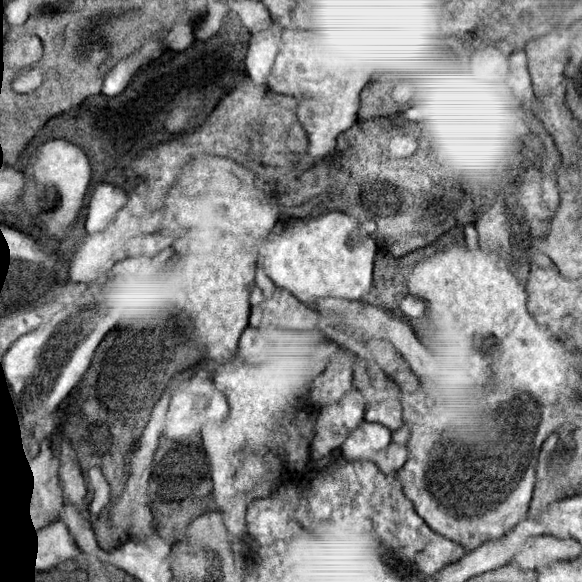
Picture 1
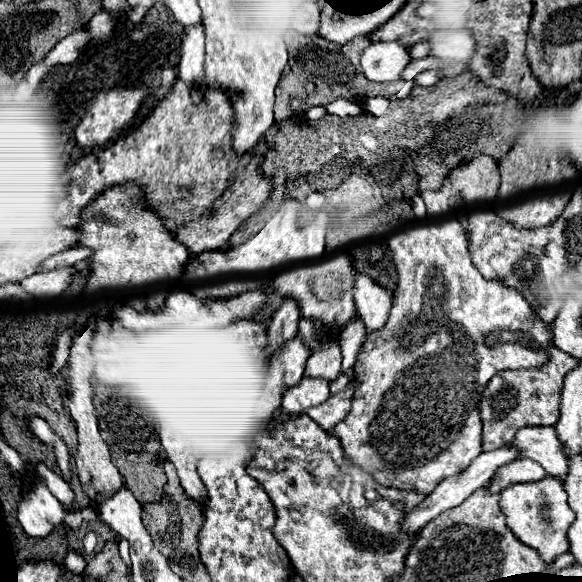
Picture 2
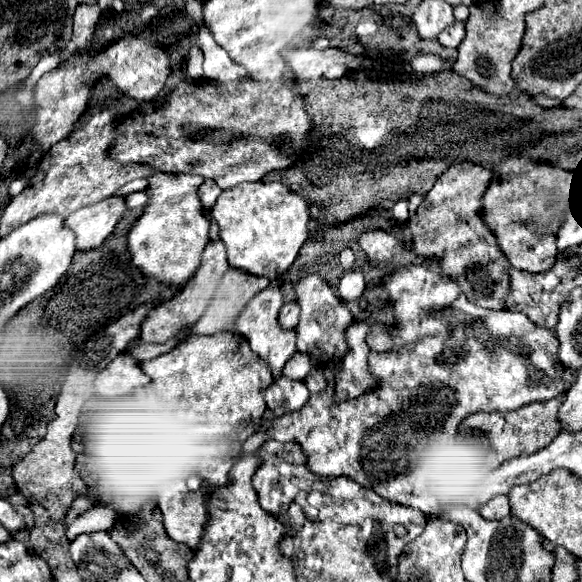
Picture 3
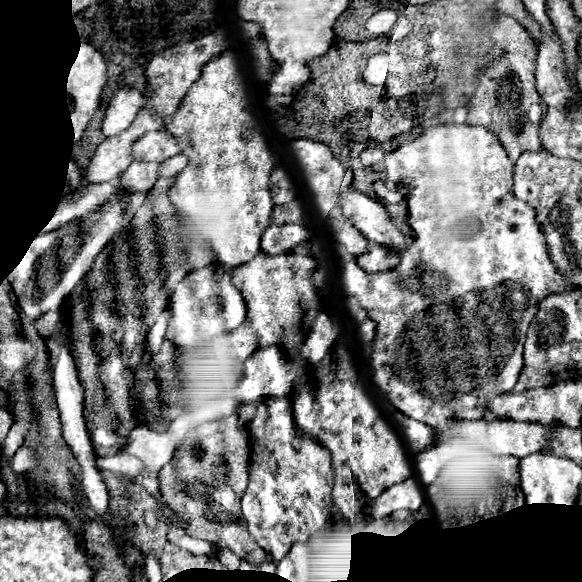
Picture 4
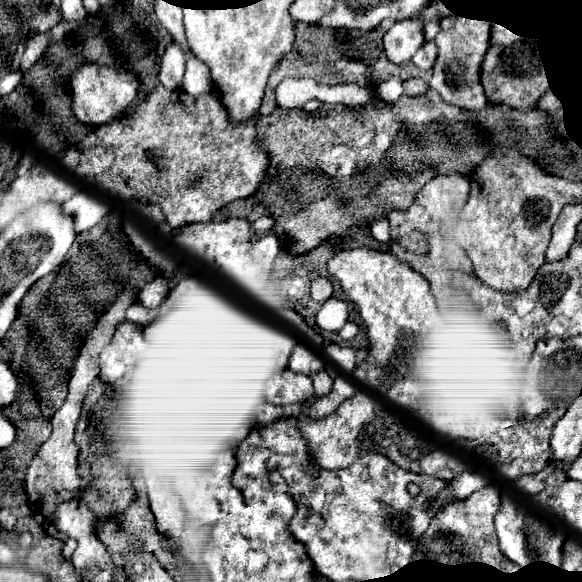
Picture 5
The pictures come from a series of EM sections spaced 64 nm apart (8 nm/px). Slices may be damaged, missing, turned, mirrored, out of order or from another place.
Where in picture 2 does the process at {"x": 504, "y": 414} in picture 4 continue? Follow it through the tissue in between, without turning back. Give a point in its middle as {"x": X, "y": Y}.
{"x": 539, "y": 444}

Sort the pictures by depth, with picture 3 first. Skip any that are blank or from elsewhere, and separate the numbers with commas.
3, 5, 2, 1, 4

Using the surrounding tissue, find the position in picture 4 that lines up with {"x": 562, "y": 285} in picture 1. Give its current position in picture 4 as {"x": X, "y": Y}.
{"x": 553, "y": 171}

